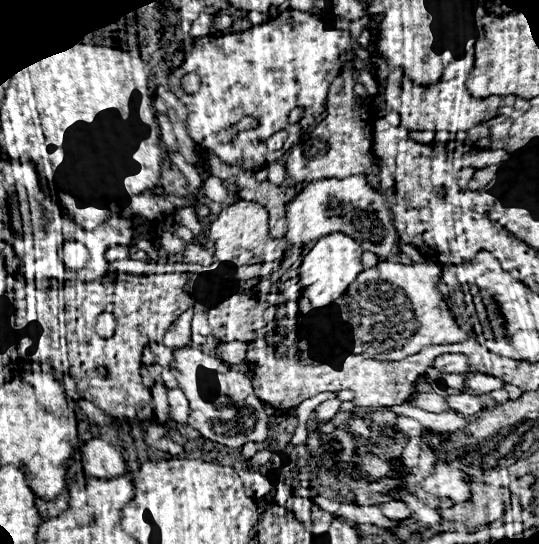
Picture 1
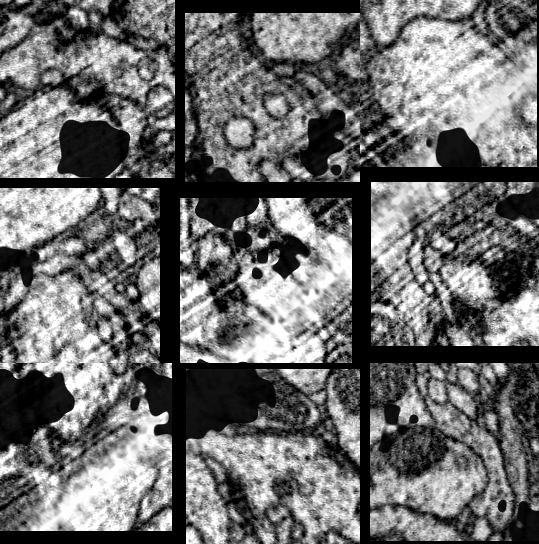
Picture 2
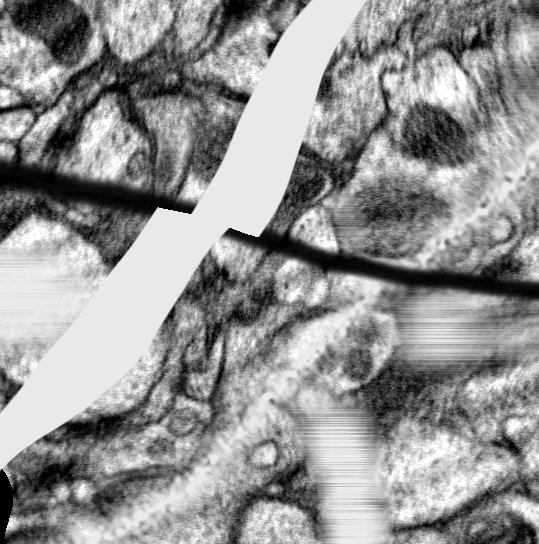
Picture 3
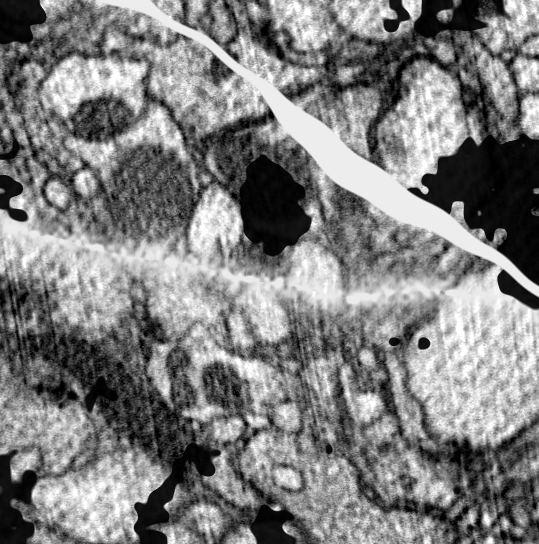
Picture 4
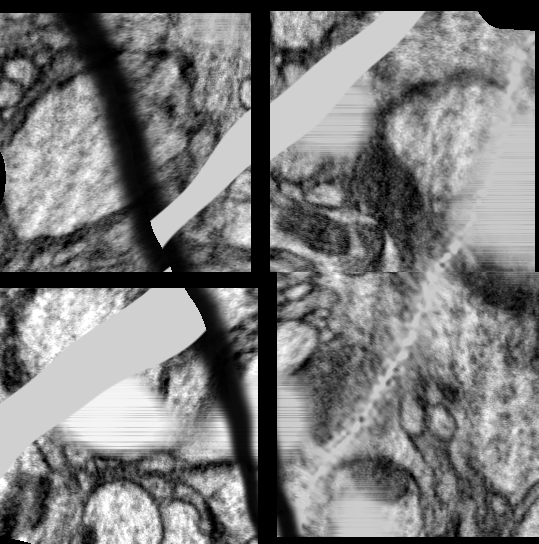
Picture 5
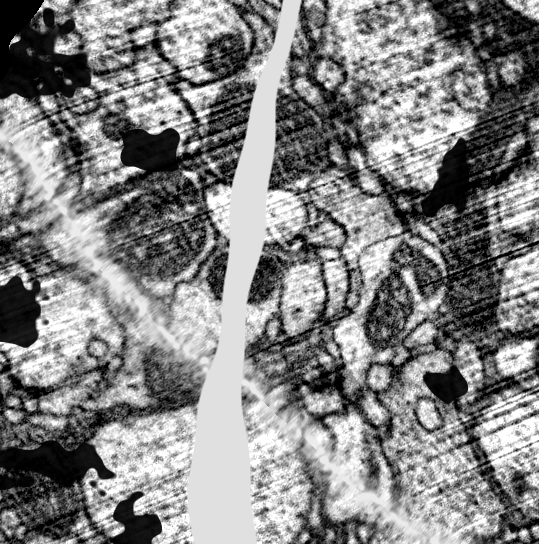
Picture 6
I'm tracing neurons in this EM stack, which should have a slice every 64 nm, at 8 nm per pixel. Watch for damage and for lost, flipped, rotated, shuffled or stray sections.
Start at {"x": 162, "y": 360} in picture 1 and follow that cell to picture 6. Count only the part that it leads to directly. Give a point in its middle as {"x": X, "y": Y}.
{"x": 379, "y": 377}

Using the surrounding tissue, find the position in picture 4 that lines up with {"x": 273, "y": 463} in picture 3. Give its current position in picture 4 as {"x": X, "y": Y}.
{"x": 276, "y": 484}

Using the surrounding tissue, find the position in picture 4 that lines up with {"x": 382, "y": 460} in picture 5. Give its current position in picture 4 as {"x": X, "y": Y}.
{"x": 106, "y": 134}

